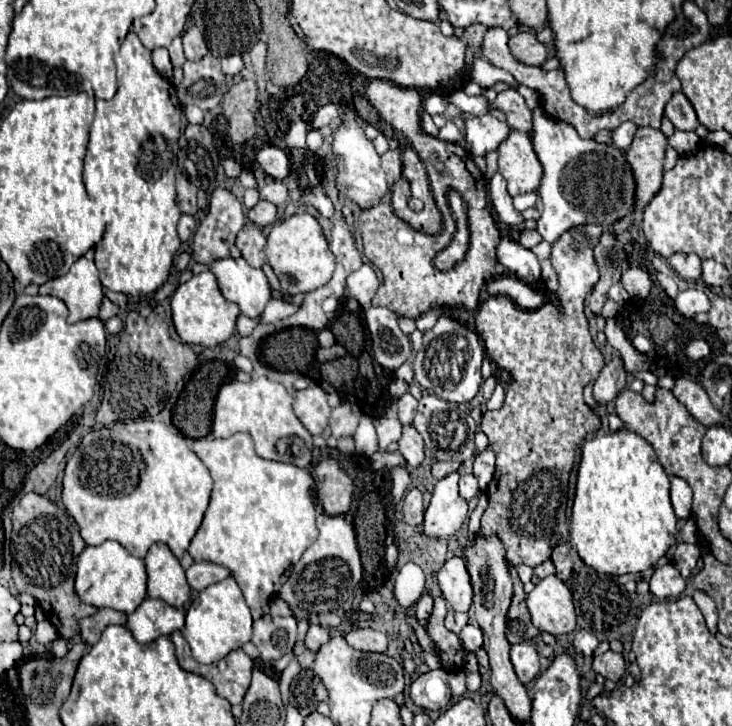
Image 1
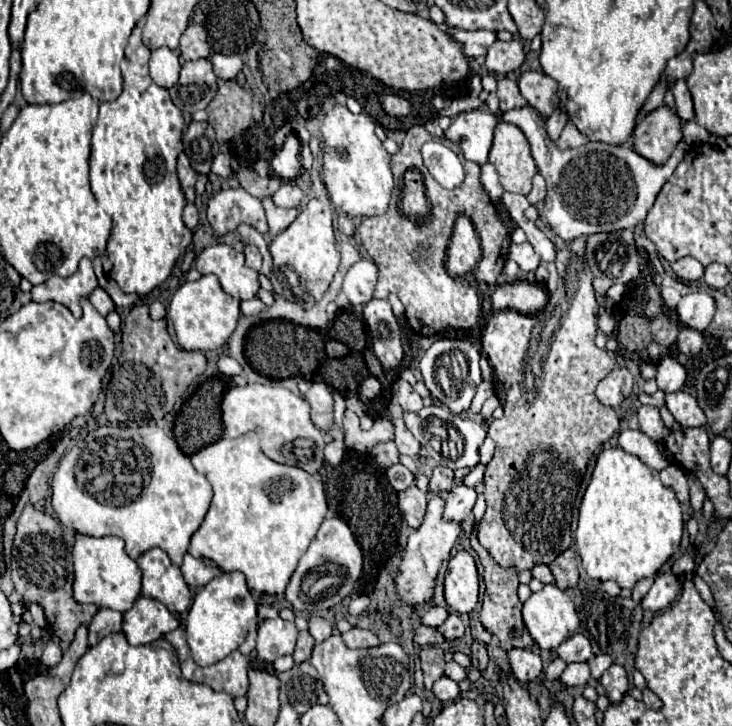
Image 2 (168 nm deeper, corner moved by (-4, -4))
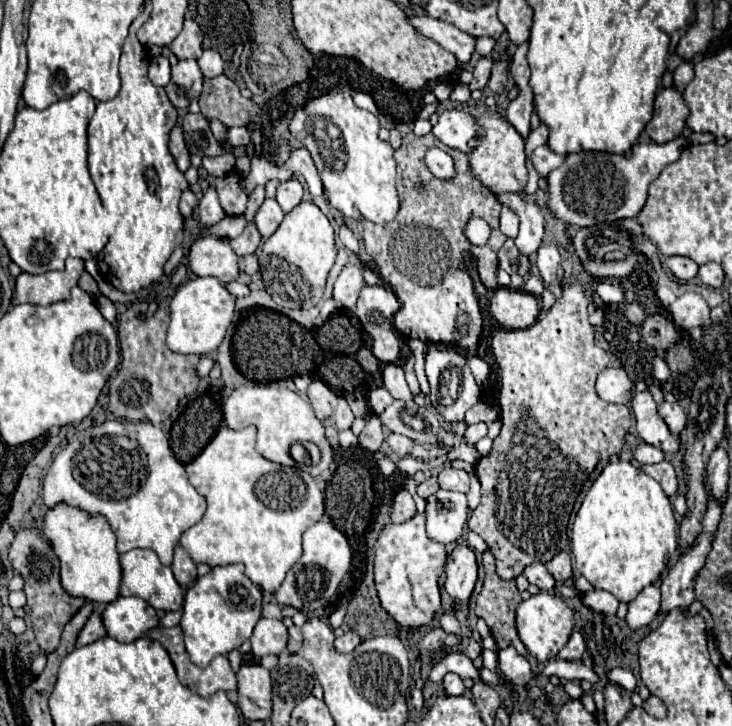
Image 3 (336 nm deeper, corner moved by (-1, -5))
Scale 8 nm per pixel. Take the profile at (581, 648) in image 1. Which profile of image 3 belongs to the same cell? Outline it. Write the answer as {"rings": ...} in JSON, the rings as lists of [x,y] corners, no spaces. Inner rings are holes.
{"rings":[[[573,632],[569,642],[559,650],[559,658],[577,662],[577,660],[581,660],[583,652],[585,652],[585,640],[583,640],[583,636],[579,632]]]}

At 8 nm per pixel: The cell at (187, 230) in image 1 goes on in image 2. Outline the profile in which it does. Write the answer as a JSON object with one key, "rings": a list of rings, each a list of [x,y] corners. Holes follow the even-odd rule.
{"rings":[[[188,203],[188,205],[184,207],[183,221],[186,223],[188,229],[194,229],[194,227],[198,225],[198,209],[196,209],[194,203]]]}

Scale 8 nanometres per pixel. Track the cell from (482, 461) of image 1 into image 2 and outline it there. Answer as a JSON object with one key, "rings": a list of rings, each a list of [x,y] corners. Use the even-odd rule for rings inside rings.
{"rings":[[[476,465],[476,469],[470,473],[470,475],[466,475],[464,477],[464,485],[466,487],[472,487],[472,489],[476,489],[478,493],[482,493],[482,489],[484,489],[484,465]]]}

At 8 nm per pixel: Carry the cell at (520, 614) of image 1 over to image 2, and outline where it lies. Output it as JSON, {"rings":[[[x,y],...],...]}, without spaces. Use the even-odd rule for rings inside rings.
{"rings":[[[476,533],[470,535],[470,541],[472,541],[472,547],[476,549],[482,565],[484,565],[484,581],[486,581],[486,593],[484,593],[484,601],[482,601],[482,609],[478,613],[478,619],[480,623],[484,625],[486,631],[490,631],[494,637],[498,637],[500,641],[500,647],[504,651],[510,651],[514,647],[522,647],[522,649],[528,649],[534,645],[534,639],[530,637],[524,621],[522,621],[522,603],[516,595],[516,589],[518,589],[518,573],[514,569],[502,569],[494,559],[492,555],[478,543],[476,539]]]}

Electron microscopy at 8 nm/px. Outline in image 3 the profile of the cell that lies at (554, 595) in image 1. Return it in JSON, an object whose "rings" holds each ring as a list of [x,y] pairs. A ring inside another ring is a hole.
{"rings":[[[539,592],[527,600],[523,600],[517,606],[517,630],[519,638],[527,646],[527,650],[539,660],[547,662],[557,656],[557,652],[567,644],[571,632],[573,632],[575,620],[573,620],[573,610],[565,604],[563,598],[551,592]]]}

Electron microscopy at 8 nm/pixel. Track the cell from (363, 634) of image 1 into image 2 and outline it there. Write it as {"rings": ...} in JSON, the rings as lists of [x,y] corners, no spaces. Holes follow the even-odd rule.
{"rings":[[[350,629],[348,633],[342,635],[344,643],[350,647],[350,649],[360,649],[360,647],[376,647],[380,645],[378,637],[372,633],[372,631],[366,631],[366,629]]]}

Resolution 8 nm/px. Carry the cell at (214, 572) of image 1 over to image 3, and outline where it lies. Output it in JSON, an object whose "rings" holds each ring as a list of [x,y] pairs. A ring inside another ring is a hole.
{"rings":[[[181,546],[175,548],[175,558],[173,558],[171,570],[175,574],[175,580],[183,588],[189,588],[195,582],[195,578],[197,578],[197,566],[195,566],[195,562],[191,560],[191,556]]]}

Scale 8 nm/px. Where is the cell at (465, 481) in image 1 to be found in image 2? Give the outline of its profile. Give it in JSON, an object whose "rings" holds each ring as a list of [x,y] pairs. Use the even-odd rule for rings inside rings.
{"rings":[[[456,485],[444,495],[444,499],[444,519],[452,523],[462,523],[476,503],[476,491],[466,485]]]}

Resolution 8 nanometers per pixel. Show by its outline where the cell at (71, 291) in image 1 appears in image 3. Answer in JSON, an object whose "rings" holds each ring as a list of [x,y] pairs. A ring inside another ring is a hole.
{"rings":[[[69,258],[63,272],[45,272],[41,276],[23,272],[16,278],[12,305],[29,303],[49,306],[53,302],[69,300],[71,288],[77,286],[83,272],[85,264],[81,258]]]}

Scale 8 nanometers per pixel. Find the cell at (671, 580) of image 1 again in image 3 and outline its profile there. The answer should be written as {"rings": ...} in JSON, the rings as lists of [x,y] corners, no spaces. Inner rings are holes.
{"rings":[[[651,584],[639,592],[635,600],[629,602],[627,612],[627,624],[637,630],[641,626],[647,626],[661,608],[661,590],[657,584]]]}

